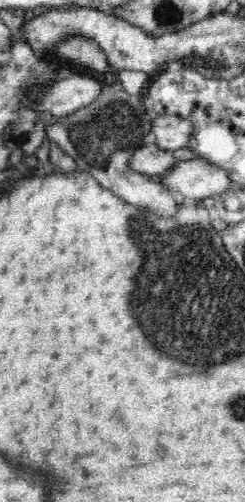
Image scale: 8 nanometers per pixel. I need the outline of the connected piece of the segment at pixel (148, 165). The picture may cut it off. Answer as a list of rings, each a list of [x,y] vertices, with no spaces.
[[[153,141],[145,142],[145,146],[141,144],[127,161],[131,169],[153,178],[165,174],[175,164],[172,153],[157,147]]]

